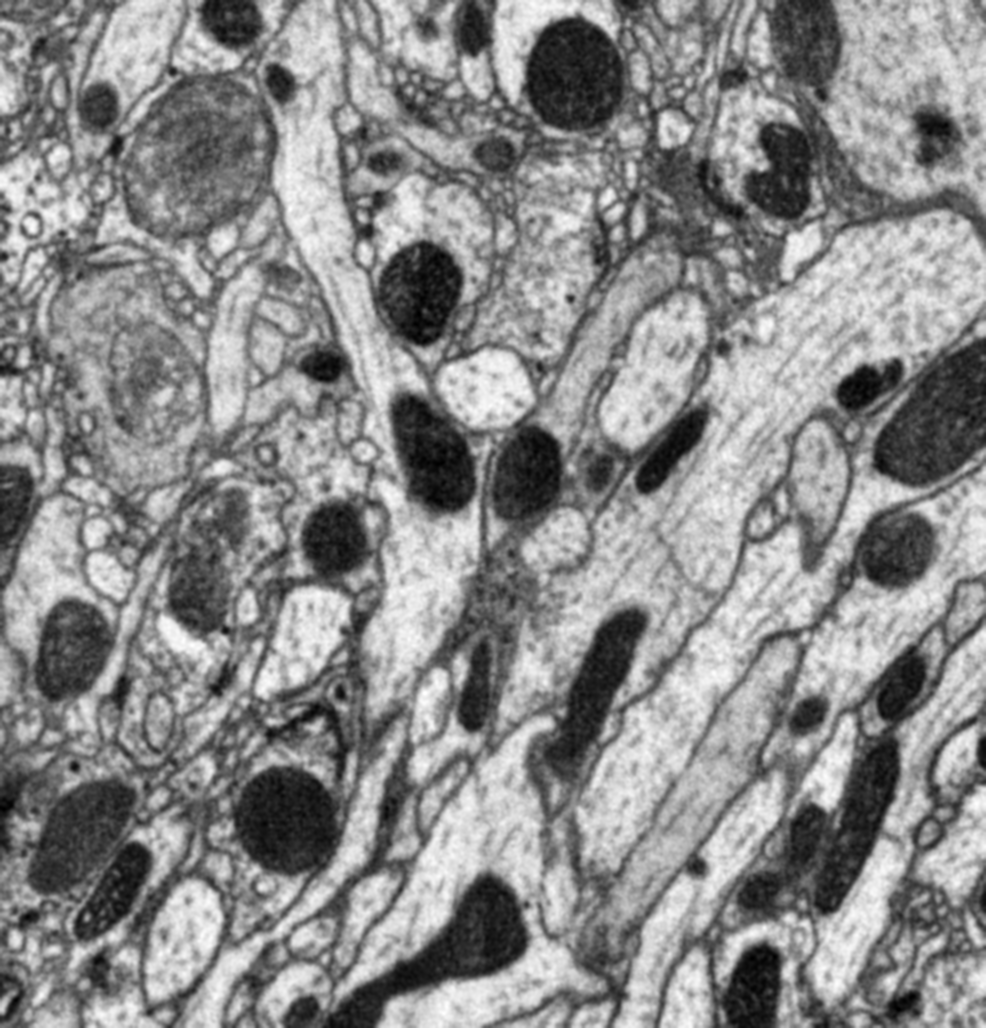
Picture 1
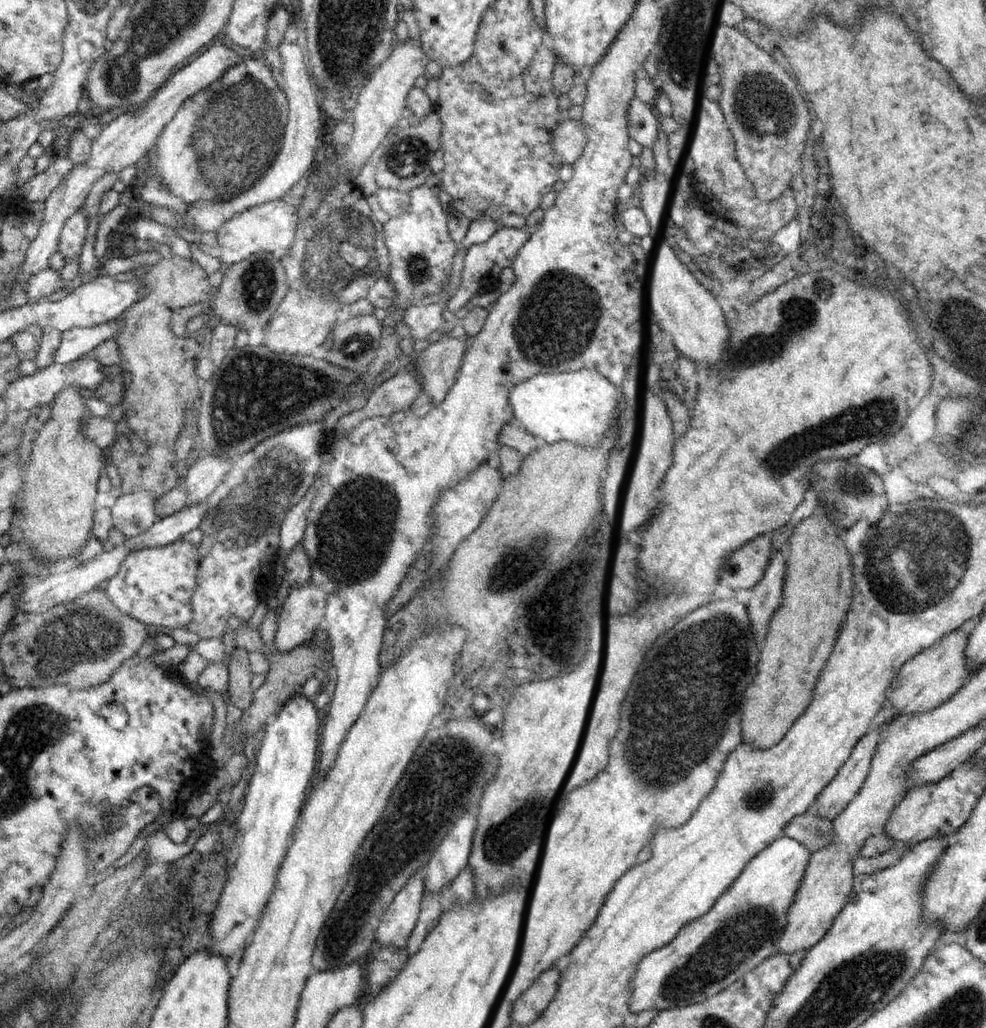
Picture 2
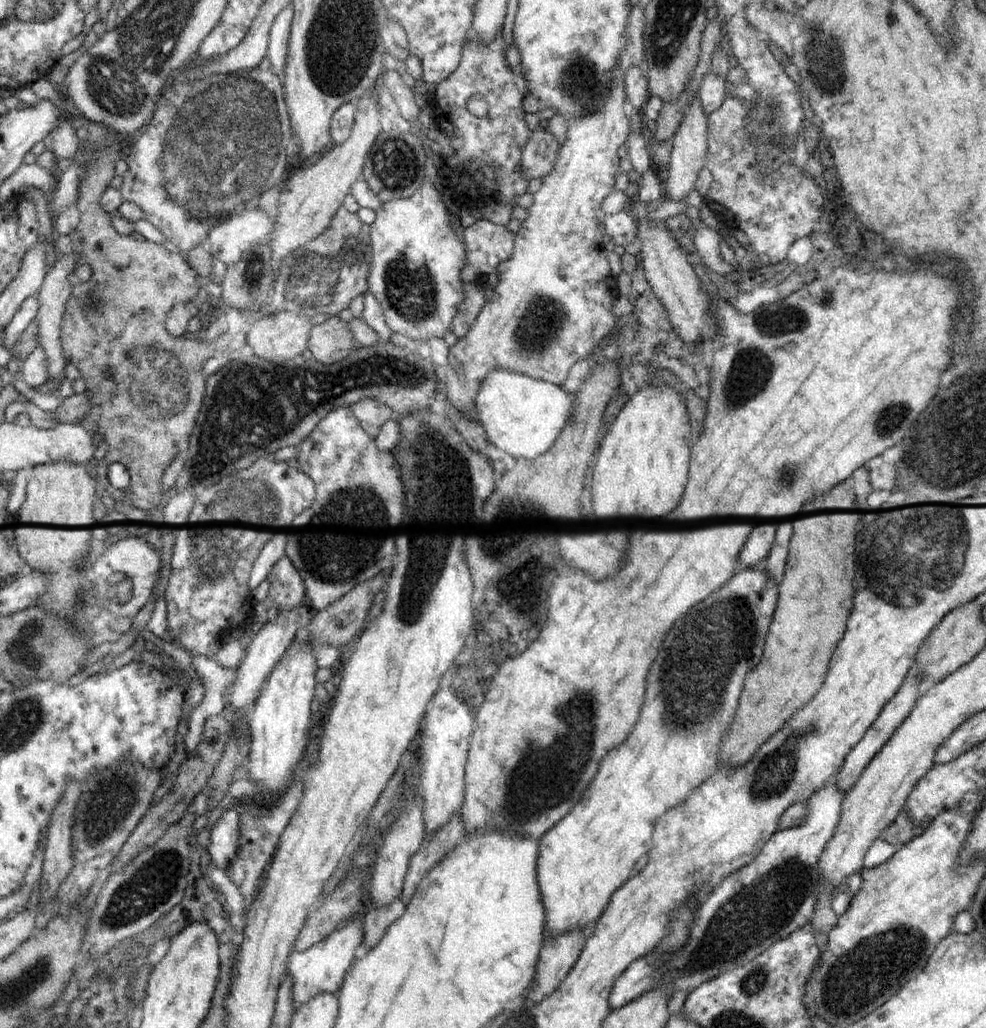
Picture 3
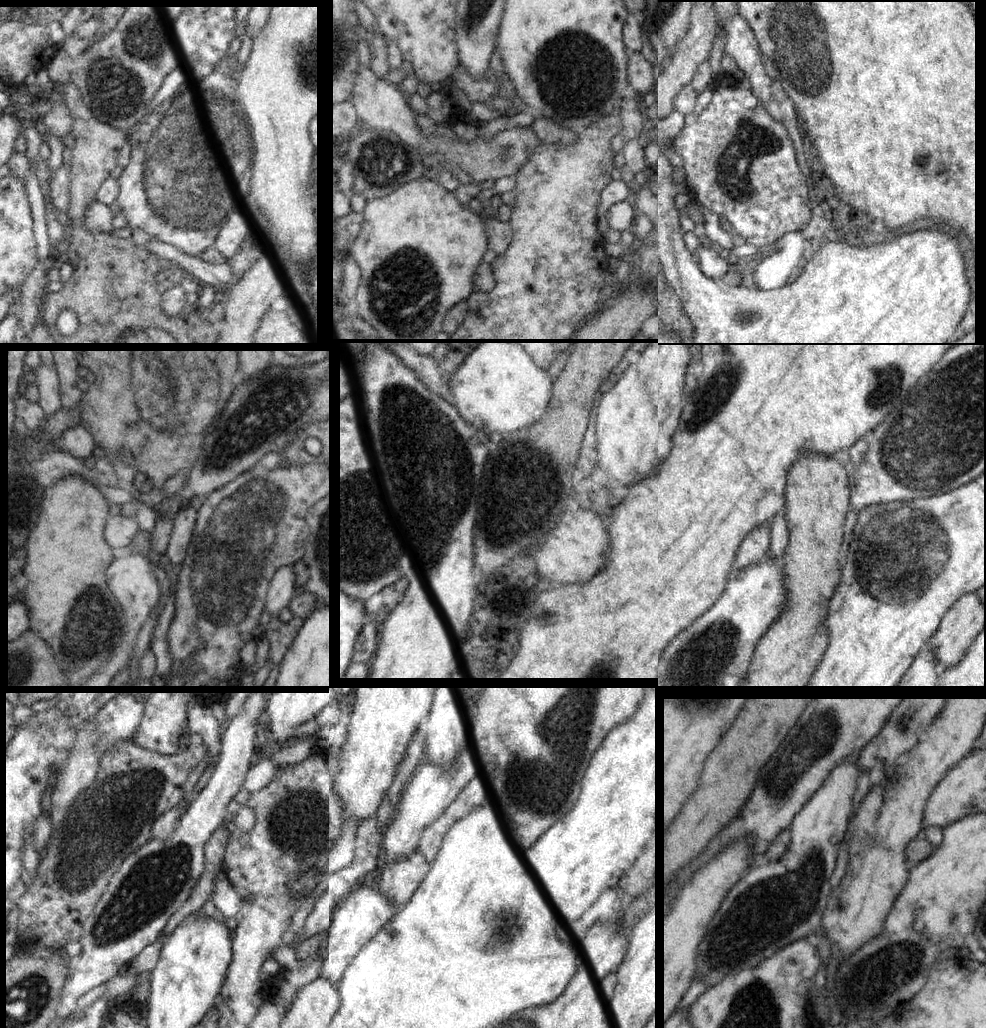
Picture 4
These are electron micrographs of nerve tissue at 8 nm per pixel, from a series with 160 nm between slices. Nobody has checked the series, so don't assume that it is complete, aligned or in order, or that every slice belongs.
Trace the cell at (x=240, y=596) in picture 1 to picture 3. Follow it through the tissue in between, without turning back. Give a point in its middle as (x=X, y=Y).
(x=275, y=549)

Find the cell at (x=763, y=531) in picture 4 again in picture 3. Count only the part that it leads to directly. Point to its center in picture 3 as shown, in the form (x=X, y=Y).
(x=762, y=539)

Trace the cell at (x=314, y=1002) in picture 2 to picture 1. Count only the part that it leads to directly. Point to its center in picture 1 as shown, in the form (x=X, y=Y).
(x=373, y=897)

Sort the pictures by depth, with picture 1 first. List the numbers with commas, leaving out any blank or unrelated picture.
1, 4, 3, 2

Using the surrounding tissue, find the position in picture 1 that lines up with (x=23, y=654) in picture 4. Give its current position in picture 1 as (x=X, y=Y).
(x=10, y=649)

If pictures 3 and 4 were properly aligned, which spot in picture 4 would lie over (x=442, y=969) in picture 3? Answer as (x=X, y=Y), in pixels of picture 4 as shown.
(x=449, y=971)

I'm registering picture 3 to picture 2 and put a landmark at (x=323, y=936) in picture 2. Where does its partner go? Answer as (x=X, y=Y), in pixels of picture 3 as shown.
(x=313, y=929)

